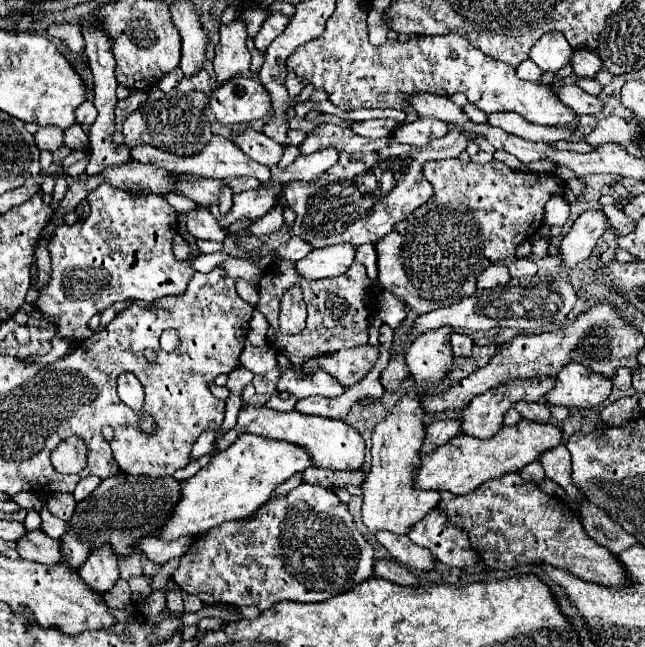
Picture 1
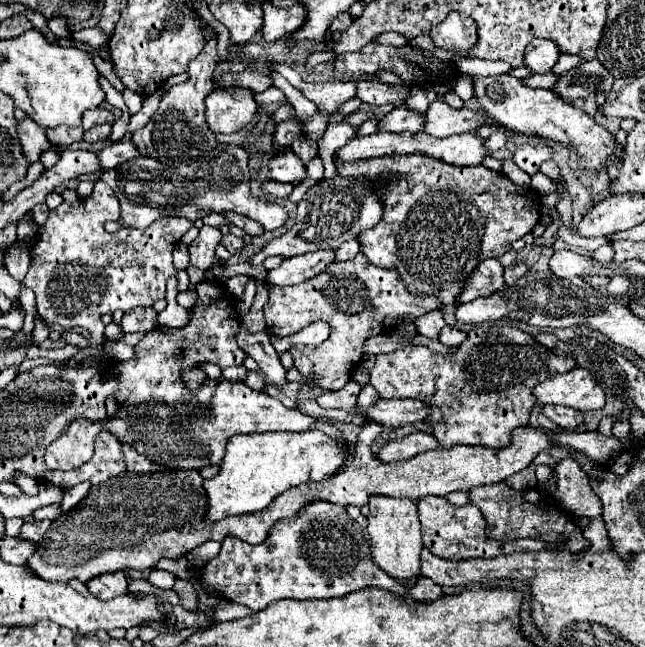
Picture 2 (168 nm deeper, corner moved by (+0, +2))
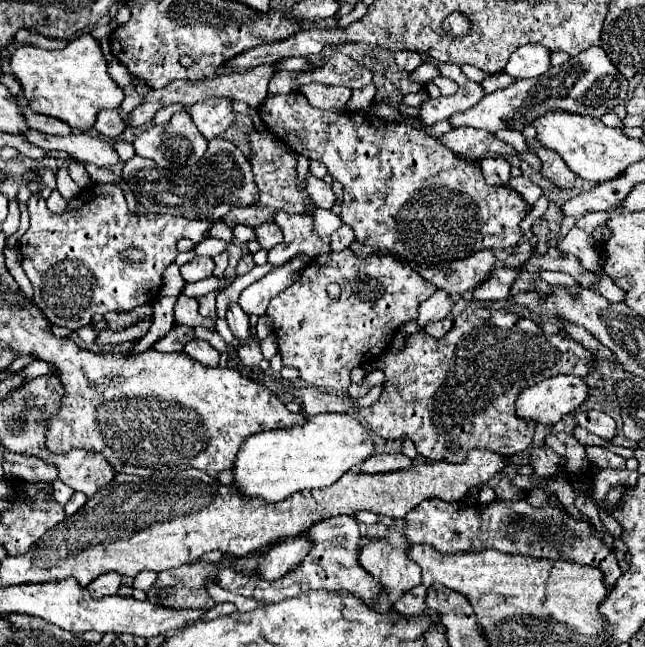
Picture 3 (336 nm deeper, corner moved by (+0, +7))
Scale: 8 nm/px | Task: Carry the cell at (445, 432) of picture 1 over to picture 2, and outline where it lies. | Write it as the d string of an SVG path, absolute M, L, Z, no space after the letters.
M414 432L408 434L402 440L392 440L388 442L380 452L378 458L384 462L398 462L398 460L410 460L420 452L426 450L434 450L438 448L438 442L432 434L422 434L422 432Z

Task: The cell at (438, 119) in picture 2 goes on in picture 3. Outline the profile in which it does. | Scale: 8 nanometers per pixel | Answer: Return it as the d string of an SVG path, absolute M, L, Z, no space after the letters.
M592 47L582 51L576 57L570 57L558 71L558 67L550 67L544 75L516 81L514 85L484 95L484 99L460 113L454 113L448 121L456 127L476 127L496 133L500 129L516 129L522 131L524 125L530 125L536 115L544 115L548 109L562 109L580 115L600 117L612 111L616 105L628 99L628 81L620 75L620 71L612 65L602 47Z

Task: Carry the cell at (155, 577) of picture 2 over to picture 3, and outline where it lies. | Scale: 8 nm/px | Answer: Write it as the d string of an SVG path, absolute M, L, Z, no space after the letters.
M142 571L142 573L136 575L132 587L134 587L134 589L144 589L144 591L148 591L148 587L156 583L156 579L158 579L158 573L156 573L156 571Z

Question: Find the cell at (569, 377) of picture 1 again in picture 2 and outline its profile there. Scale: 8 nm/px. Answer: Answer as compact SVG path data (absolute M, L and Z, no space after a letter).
M574 368L566 374L552 376L532 390L538 404L568 406L582 412L600 410L604 406L604 392L594 376L584 368Z

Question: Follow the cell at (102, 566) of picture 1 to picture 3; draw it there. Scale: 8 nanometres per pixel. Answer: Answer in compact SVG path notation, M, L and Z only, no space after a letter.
M112 571L112 573L104 573L98 579L94 579L94 583L90 583L86 589L90 591L90 595L94 599L100 599L100 597L106 597L106 595L116 595L120 581L122 581L122 575Z

